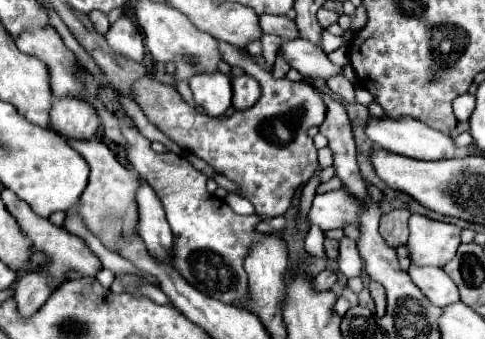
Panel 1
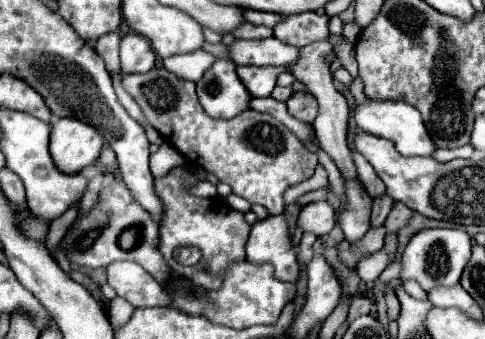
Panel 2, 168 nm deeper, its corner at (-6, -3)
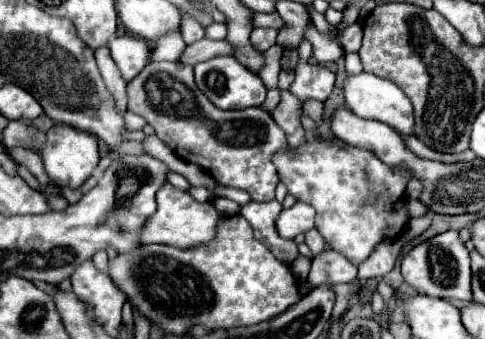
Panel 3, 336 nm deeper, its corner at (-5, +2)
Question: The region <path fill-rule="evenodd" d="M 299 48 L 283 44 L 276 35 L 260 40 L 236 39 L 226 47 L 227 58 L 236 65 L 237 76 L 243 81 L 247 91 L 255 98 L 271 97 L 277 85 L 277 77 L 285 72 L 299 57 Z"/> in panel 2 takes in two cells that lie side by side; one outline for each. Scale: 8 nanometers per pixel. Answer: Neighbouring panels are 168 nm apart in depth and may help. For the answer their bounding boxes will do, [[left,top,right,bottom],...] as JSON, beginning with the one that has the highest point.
[[226,35,299,68],[236,65,287,98]]

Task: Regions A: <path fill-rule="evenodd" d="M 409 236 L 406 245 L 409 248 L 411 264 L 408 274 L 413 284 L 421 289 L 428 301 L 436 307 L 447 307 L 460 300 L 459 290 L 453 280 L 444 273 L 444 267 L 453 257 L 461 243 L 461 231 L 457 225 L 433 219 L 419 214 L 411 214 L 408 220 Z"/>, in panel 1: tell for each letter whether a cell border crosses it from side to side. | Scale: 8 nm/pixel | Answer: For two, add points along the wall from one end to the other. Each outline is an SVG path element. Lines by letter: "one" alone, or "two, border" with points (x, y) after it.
A: two, border (411, 262), (413, 261), (419, 265), (434, 265), (441, 268)

